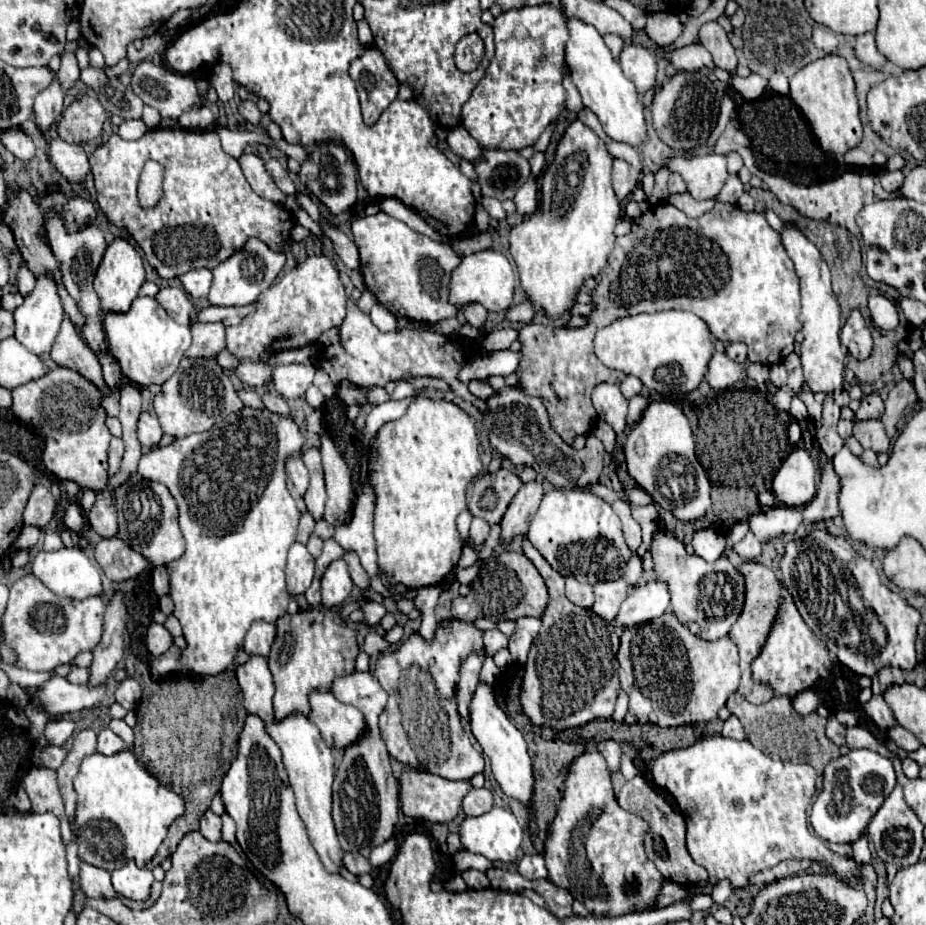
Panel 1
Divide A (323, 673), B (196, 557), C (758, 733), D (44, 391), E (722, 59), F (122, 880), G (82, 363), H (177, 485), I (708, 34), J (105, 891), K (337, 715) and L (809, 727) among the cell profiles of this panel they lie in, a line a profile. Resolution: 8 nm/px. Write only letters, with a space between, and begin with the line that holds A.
A
B H
C L
D
E I
F
G
J
K

